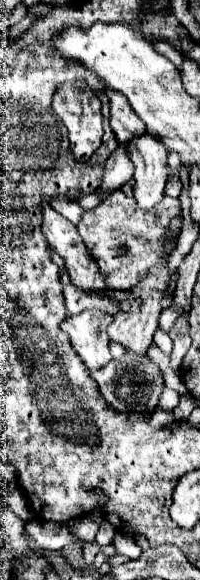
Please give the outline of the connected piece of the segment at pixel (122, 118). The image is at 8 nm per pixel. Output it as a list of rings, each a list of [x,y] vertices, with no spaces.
[[[104,90],[104,94],[110,100],[110,128],[114,130],[118,142],[124,144],[124,142],[130,140],[130,136],[142,134],[144,124],[136,116],[136,112],[130,108],[128,100],[122,94],[110,92],[110,90]]]

